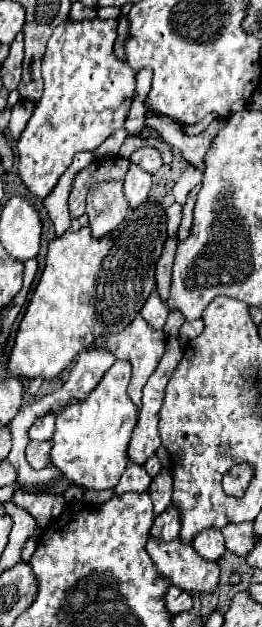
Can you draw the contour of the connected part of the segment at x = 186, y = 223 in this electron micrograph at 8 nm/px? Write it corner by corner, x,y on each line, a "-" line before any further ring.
184,207
184,215
182,215
182,223
180,223
180,229
178,229
178,239
184,241
188,237
188,231
190,231
190,225
192,225
192,207

